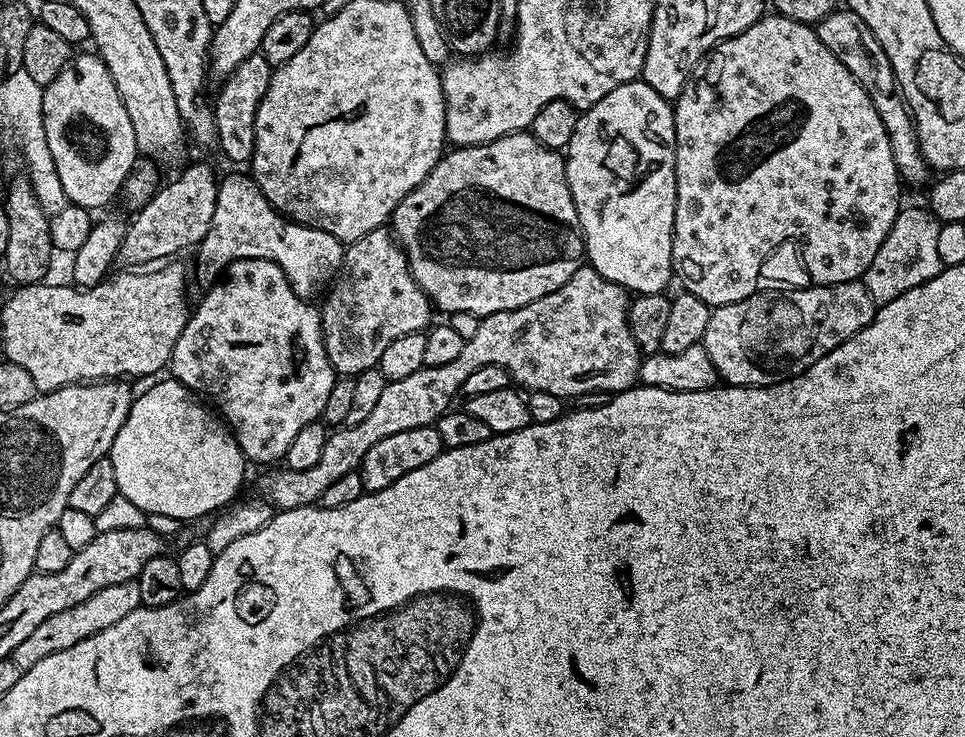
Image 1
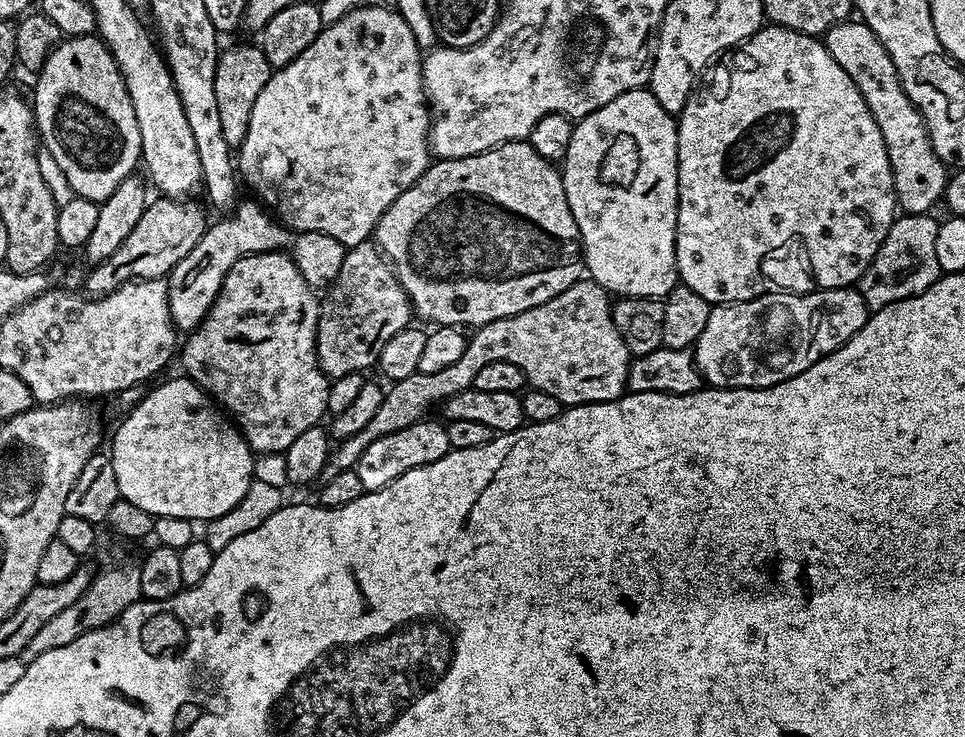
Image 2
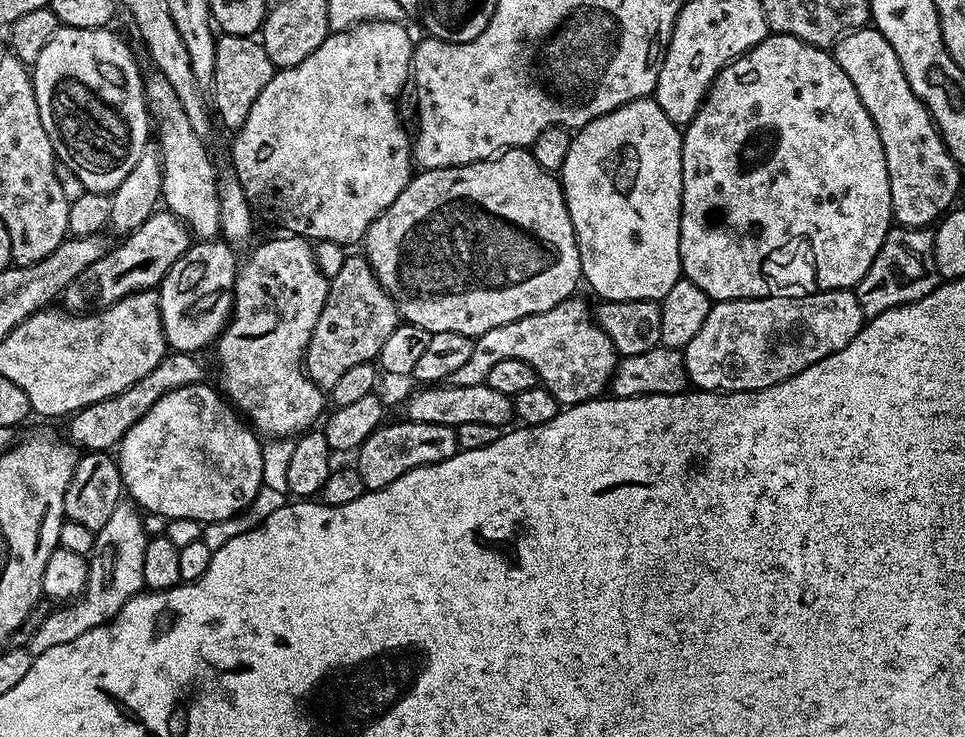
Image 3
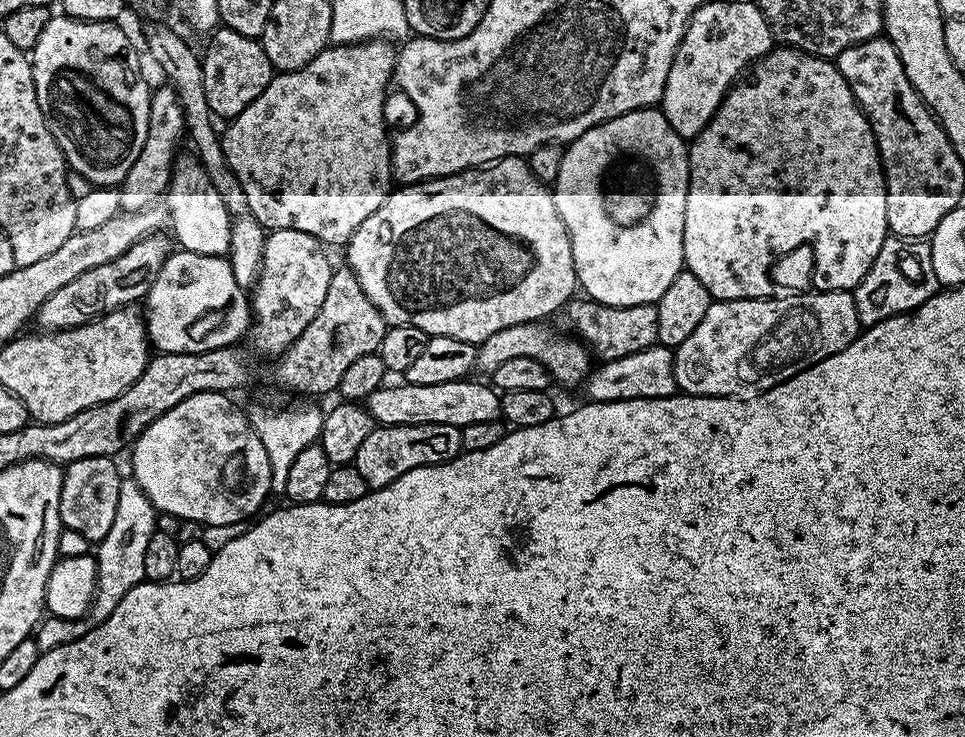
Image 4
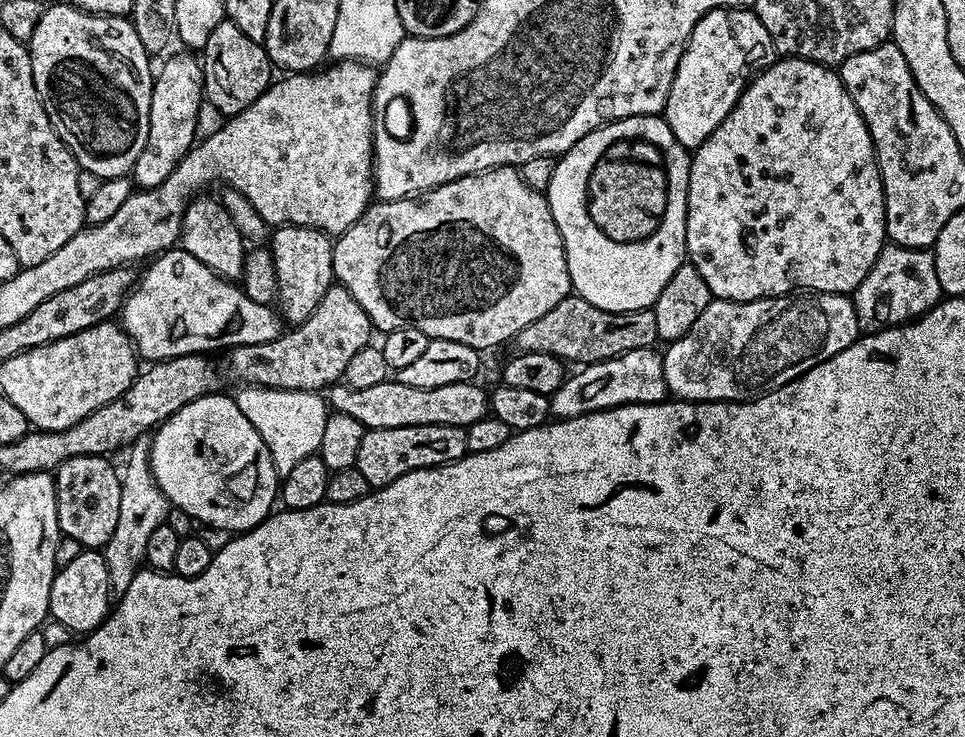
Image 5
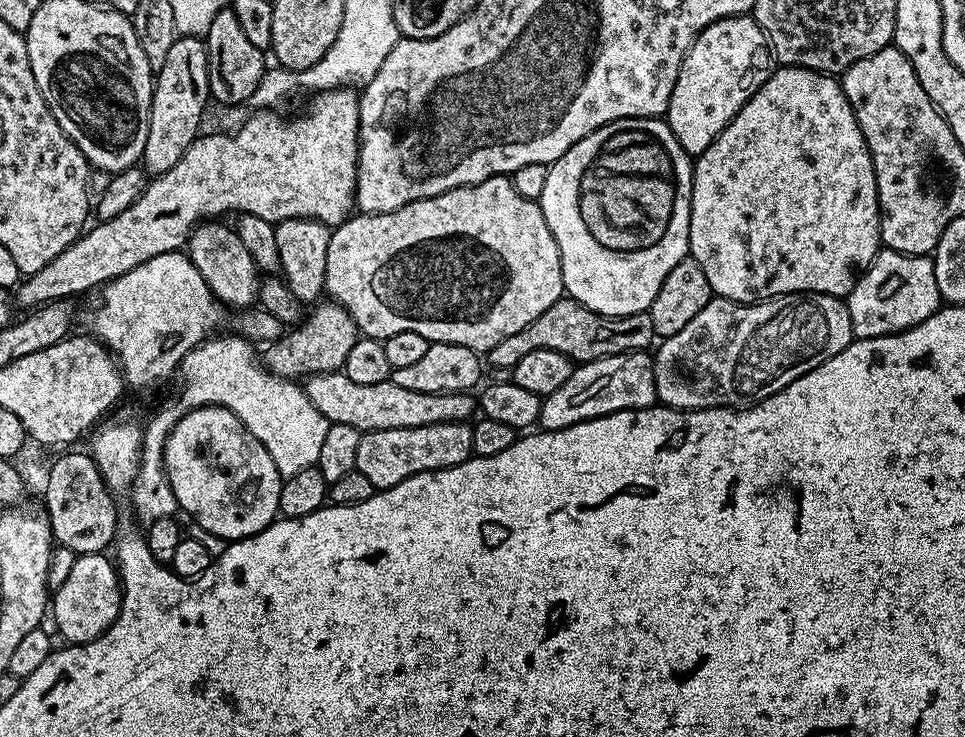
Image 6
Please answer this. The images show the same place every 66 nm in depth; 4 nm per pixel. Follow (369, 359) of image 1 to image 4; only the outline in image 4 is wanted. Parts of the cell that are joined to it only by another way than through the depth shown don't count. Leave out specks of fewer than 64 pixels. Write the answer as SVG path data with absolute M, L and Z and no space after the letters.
M337 267L330 278L330 290L326 290L326 302L322 302L322 310L314 314L314 322L310 322L310 326L298 334L287 350L275 357L272 380L280 388L301 392L304 398L335 393L342 382L342 374L346 374L346 369L357 358L362 358L362 354L380 351L385 331L382 314L374 302L366 298L351 268Z

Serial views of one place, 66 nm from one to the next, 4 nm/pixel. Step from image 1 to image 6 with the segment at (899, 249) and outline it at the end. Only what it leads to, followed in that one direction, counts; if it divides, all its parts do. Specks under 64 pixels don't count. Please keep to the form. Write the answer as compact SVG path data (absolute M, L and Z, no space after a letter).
M884 248L877 252L871 266L856 281L846 303L855 339L878 338L913 328L933 316L942 306L938 282L934 278L933 257L907 256Z

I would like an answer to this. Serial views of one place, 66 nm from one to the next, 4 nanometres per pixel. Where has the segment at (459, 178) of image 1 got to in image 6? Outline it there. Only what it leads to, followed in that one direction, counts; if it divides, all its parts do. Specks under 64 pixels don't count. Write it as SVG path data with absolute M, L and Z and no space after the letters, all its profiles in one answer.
M508 176L486 178L486 182L478 182L437 196L415 200L398 210L352 214L344 223L335 225L331 233L330 246L326 250L324 292L332 295L329 297L348 311L357 329L370 340L383 342L394 334L414 330L414 334L422 334L422 338L434 344L453 344L487 350L498 346L502 338L510 338L510 334L518 334L518 330L530 326L530 322L534 322L538 314L546 314L546 310L550 310L550 306L554 306L554 302L558 302L565 295L558 242L554 242L554 234L550 234L550 226L546 226L546 218L542 214L539 203L522 198L522 194L514 190Z

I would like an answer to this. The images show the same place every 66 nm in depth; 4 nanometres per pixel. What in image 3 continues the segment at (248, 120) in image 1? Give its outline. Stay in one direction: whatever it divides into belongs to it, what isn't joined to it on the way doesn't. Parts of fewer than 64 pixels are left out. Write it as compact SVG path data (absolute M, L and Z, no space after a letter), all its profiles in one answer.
M221 35L216 42L214 74L210 85L210 104L214 109L215 119L217 116L231 130L241 128L246 122L246 114L250 114L250 106L254 106L258 94L262 94L266 82L270 82L273 74L270 58L259 39Z

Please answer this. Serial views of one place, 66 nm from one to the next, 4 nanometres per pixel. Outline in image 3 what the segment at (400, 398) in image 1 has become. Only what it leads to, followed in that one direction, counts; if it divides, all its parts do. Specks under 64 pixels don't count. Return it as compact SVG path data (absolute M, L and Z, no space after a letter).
M573 294L550 310L518 318L506 326L494 326L494 330L486 330L486 334L475 337L470 358L454 370L450 383L478 386L484 383L486 374L490 374L497 362L518 358L518 362L526 362L526 366L534 370L537 381L550 390L562 406L597 399L603 393L600 391L609 387L616 372L618 353L608 335L596 323L590 304L588 308L587 302L578 297Z

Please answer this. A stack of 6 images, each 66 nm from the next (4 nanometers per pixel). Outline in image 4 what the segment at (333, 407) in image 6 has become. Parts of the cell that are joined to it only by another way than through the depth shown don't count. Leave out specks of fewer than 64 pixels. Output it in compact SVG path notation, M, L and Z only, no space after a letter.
M473 378L454 382L434 382L434 386L418 386L407 382L389 383L370 394L366 407L377 425L401 424L402 426L454 426L465 428L474 422L494 422L501 419L501 393L491 383L479 384Z

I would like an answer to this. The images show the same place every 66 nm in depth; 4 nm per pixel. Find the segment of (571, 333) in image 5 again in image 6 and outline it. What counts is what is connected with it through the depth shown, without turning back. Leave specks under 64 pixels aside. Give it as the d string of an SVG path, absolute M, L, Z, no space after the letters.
M562 298L554 302L546 314L538 314L530 326L518 330L518 334L510 334L510 338L502 338L498 346L487 349L486 360L496 368L511 370L520 359L526 358L526 354L545 348L558 350L558 354L566 354L574 362L587 362L627 352L643 352L651 349L656 339L651 311L607 316L598 314L571 298Z

